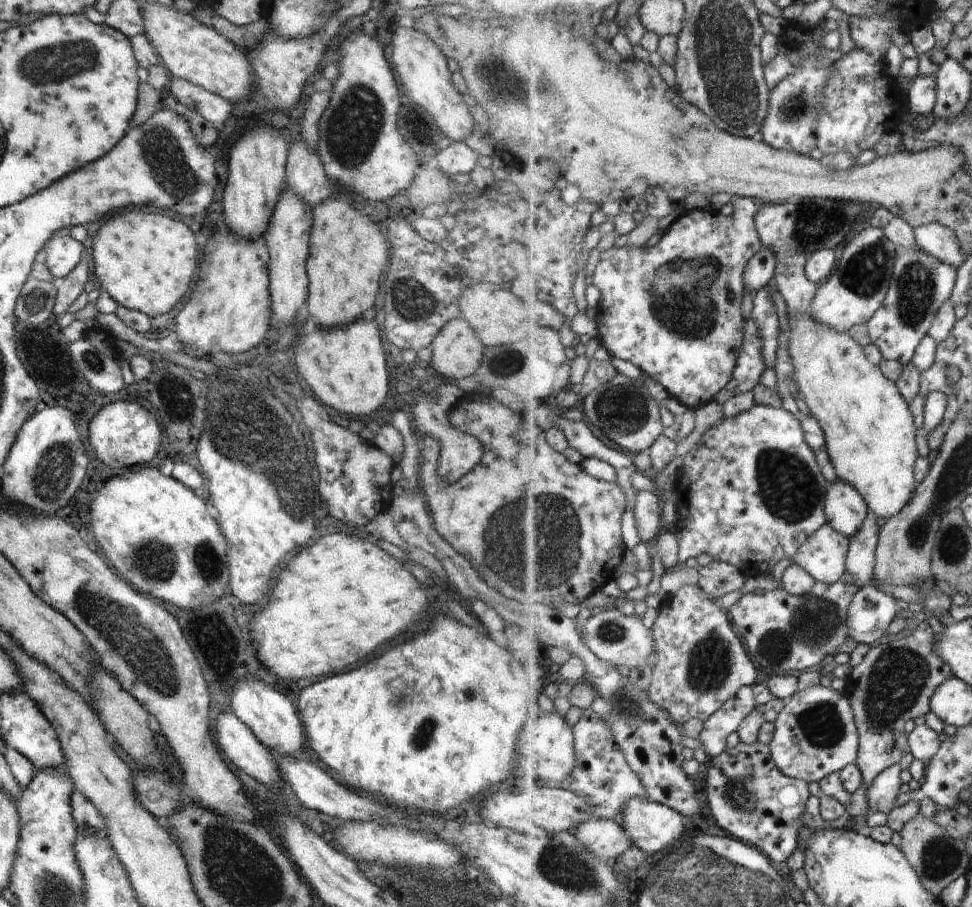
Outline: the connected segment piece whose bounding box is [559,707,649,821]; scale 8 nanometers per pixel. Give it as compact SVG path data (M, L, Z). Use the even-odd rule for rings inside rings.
M593 707L584 714L574 727L577 745L577 764L567 781L559 786L572 790L575 794L587 797L595 807L594 814L598 817L622 820L626 808L634 798L648 798L648 790L642 778L632 769L627 757L617 744L611 726L606 723Z

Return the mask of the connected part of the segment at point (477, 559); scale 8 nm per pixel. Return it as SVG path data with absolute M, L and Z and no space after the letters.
M468 392L464 397L459 398L454 404L454 408L448 412L448 420L450 424L457 428L460 432L473 436L480 444L486 444L486 454L482 456L482 462L474 467L474 470L468 472L456 480L452 484L448 484L446 480L440 478L440 453L441 445L438 440L434 440L430 436L420 439L420 475L418 480L422 485L420 492L426 498L427 508L430 511L433 526L436 532L444 538L460 556L469 560L478 576L488 584L493 590L496 590L505 598L514 600L519 604L540 604L546 607L560 607L564 604L580 604L583 599L600 591L602 587L608 586L612 580L617 580L614 577L615 568L618 568L623 563L624 554L628 546L623 532L623 519L627 513L628 500L627 495L622 487L617 483L610 483L606 480L601 480L591 476L588 470L584 469L581 463L572 464L564 454L556 451L554 447L548 443L547 432L538 426L530 425L530 422L523 420L522 413L519 407L508 398L496 393L495 395L487 396L484 393Z

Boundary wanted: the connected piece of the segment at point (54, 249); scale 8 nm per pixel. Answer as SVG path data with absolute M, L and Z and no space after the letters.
M72 235L54 236L43 248L46 251L46 268L54 278L63 279L68 276L83 257L82 242L74 239Z

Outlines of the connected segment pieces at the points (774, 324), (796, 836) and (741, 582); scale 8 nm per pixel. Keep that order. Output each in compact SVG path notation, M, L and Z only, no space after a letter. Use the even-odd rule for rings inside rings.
M766 286L755 297L754 324L761 329L765 341L765 360L769 366L776 365L780 339L780 314L774 302L774 286Z
M742 742L735 748L728 748L720 757L712 758L709 768L708 796L717 824L736 838L744 838L744 842L764 851L774 864L788 862L798 850L802 828L805 828L804 816L808 810L808 800L812 798L809 783L787 776L777 766L771 746L762 742L752 745Z
M717 559L708 566L700 568L700 570L700 586L717 600L729 593L742 590L747 581L747 577L742 573L742 570Z

